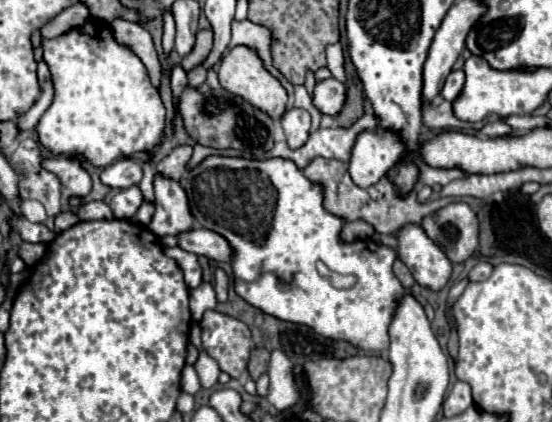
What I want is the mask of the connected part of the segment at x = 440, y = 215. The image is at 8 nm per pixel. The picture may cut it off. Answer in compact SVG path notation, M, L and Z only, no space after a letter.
M451 203L425 217L423 229L451 263L463 263L479 245L479 219L467 203Z

